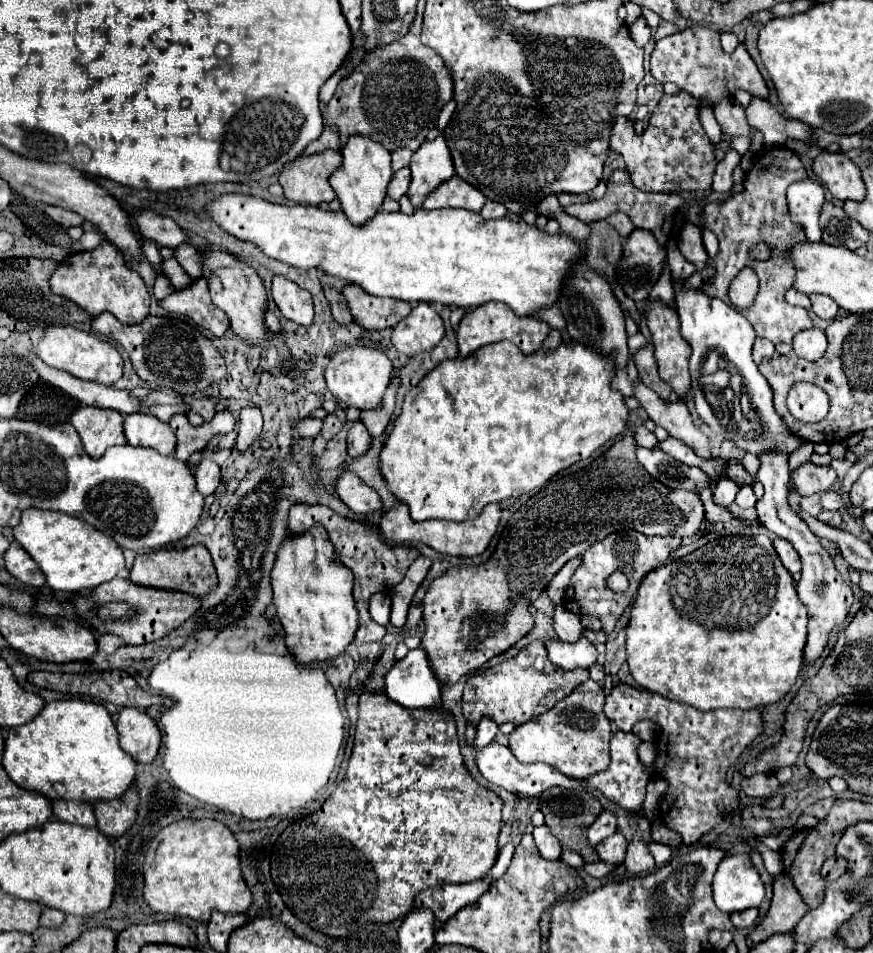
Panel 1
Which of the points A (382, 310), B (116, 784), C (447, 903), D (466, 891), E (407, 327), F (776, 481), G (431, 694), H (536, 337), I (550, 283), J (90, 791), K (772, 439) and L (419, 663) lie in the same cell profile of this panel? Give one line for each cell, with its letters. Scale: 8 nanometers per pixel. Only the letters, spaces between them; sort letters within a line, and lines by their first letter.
A
B J
C D
E
F
G L
H
I
K

